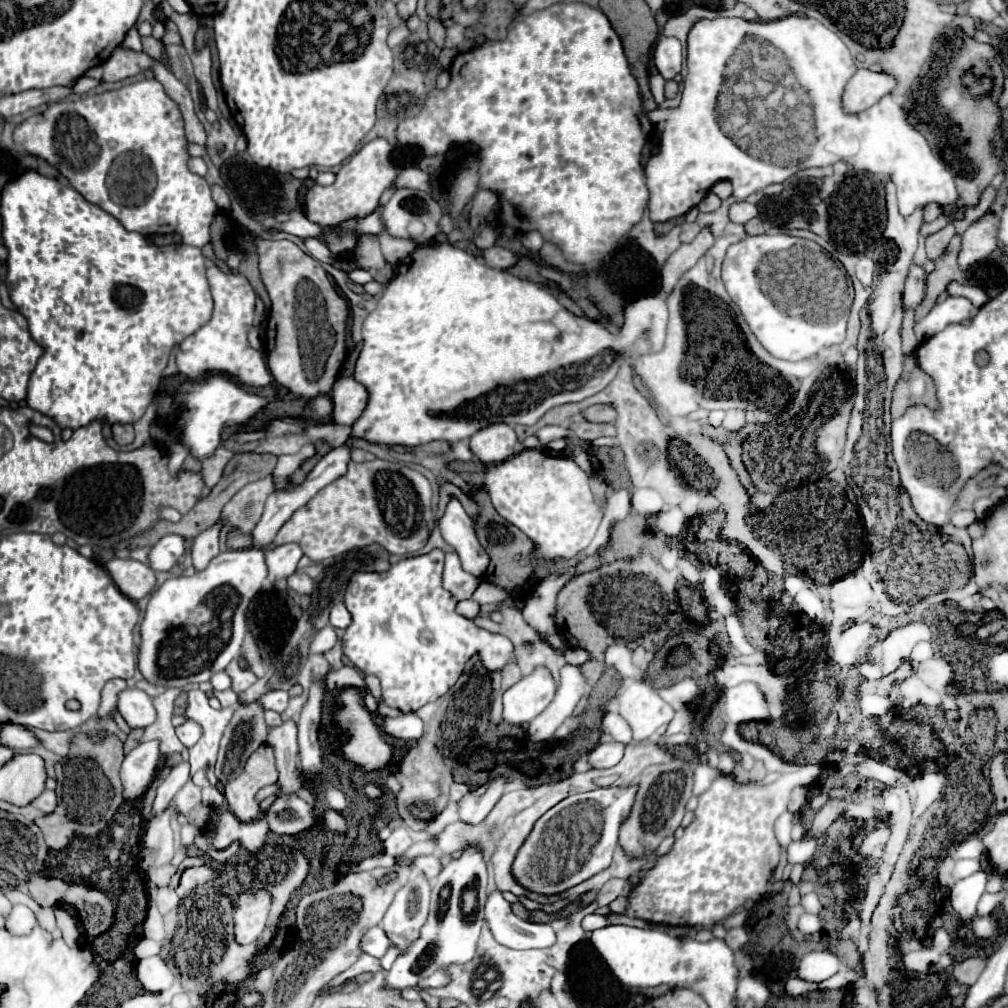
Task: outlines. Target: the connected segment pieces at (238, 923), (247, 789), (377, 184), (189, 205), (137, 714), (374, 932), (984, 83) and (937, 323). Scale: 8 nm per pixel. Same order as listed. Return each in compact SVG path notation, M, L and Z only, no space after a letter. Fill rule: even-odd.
M252 890L236 898L234 934L240 944L250 944L262 934L270 910L270 900L272 898L266 890Z
M262 744L246 762L242 774L230 780L224 788L230 812L234 812L242 822L252 822L260 814L260 802L256 794L262 786L276 784L278 770L274 768L274 752L270 746Z
M376 138L368 144L364 144L344 166L342 170L336 174L336 182L332 186L312 186L306 194L306 218L322 228L330 228L324 230L318 240L322 240L326 246L344 242L344 240L358 240L358 234L344 234L342 232L342 222L348 220L356 220L356 218L364 218L368 214L372 214L380 202L382 192L394 182L398 170L392 166L390 162L390 152L392 146L384 140L384 138Z
M144 78L118 90L92 94L74 102L54 102L42 114L30 116L14 130L14 142L28 154L42 156L92 204L112 214L126 230L140 234L178 232L184 244L202 248L210 242L210 222L218 212L210 186L202 176L188 170L188 140L178 104L164 92L156 78Z
M126 688L120 692L118 710L130 728L146 728L156 720L152 698L138 688Z
M374 926L366 932L366 936L362 938L362 950L376 956L376 958L382 958L386 954L390 946L390 940L386 936L386 932L380 928L380 926Z
M972 74L964 76L964 84L968 86L968 90L974 96L982 96L982 94L990 94L992 92L992 80L990 78L974 78Z
M948 296L944 302L936 304L924 320L914 324L914 332L916 332L918 338L924 340L924 338L938 334L948 324L970 320L972 316L976 316L976 312L978 312L978 308L968 298Z

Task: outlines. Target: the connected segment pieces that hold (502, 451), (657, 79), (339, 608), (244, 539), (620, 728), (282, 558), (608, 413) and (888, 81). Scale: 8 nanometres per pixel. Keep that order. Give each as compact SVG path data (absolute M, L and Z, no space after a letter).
M490 424L470 438L472 454L484 464L504 462L514 454L516 432L508 424Z
M654 74L654 76L650 78L650 88L652 88L654 100L658 102L658 106L664 102L664 84L666 84L666 80L664 80L660 74Z
M344 602L334 604L334 608L332 608L332 612L330 612L330 624L332 624L334 628L346 628L350 622L352 622L352 616L350 616L348 608L344 606Z
M232 532L232 534L230 534L230 538L228 538L228 548L234 548L234 550L238 550L238 548L248 548L250 544L252 544L250 534Z
M612 709L602 716L602 729L612 737L610 742L620 742L626 746L632 740L632 731L627 722Z
M282 544L282 546L276 546L274 550L266 550L268 580L276 582L294 574L302 556L304 552L298 544Z
M594 404L584 410L584 418L590 422L614 422L616 410L610 404Z
M858 70L844 88L842 108L848 114L862 112L876 104L882 96L886 96L896 86L896 80L882 72Z

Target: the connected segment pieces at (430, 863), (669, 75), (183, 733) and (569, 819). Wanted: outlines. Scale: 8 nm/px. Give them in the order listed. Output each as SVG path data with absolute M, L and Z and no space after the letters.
M420 856L420 858L414 858L414 860L406 860L402 864L410 864L410 862L414 862L414 866L418 866L428 878L438 876L440 870L442 870L442 860L436 858L436 856Z
M660 36L658 44L654 48L654 64L666 80L672 80L682 68L682 44L680 44L680 40Z
M188 720L186 724L176 728L176 734L178 734L178 738L182 740L182 744L186 748L192 748L198 742L198 738L202 736L202 728L194 720Z
M636 786L628 788L596 788L592 792L574 794L548 810L530 832L514 860L516 880L542 894L560 894L570 886L598 874L612 862L622 820L630 814Z

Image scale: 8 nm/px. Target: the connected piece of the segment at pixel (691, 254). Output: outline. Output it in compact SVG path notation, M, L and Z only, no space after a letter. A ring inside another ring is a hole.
M704 228L690 244L682 244L662 266L662 292L670 292L680 276L690 270L700 256L714 244L714 236L710 228Z

